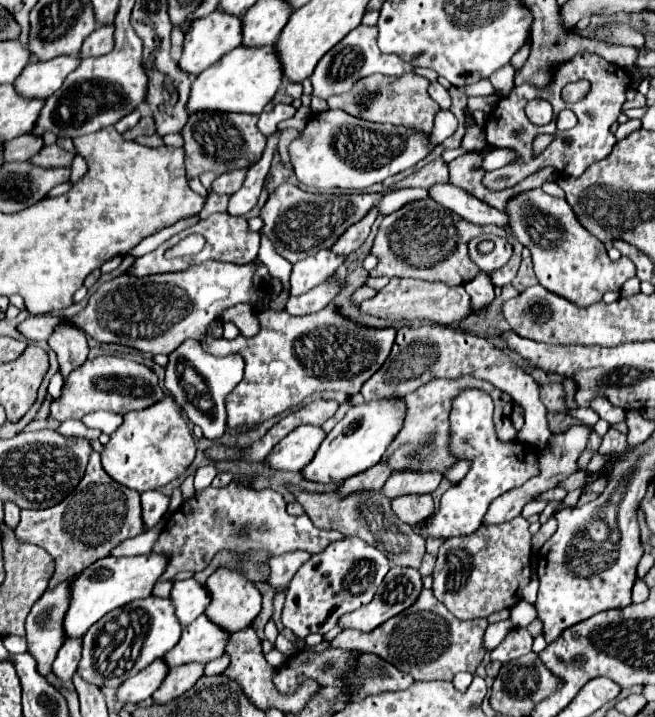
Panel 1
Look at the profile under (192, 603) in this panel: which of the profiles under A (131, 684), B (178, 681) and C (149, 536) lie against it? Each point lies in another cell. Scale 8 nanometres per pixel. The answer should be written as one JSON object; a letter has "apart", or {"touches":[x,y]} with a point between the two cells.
{"A":"apart","B":"apart","C":"apart"}

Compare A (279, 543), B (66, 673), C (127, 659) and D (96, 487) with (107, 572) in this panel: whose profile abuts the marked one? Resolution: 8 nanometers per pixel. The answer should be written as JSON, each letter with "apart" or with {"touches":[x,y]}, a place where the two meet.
{"A":{"touches":[168,560]},"B":{"touches":[75,636]},"C":{"touches":[113,610]},"D":{"touches":[93,563]}}

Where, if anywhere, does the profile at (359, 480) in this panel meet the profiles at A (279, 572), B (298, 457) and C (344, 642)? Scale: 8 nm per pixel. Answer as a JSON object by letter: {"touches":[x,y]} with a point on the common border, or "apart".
{"A":"apart","B":"apart","C":"apart"}

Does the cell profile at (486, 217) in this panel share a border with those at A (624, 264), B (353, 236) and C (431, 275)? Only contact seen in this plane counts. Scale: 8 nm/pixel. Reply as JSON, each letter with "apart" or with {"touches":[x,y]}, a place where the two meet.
{"A":{"touches":[506,218]},"B":"apart","C":{"touches":[464,217]}}

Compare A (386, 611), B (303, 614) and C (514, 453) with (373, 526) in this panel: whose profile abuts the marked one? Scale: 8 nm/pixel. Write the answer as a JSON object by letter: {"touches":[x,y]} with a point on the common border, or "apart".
{"A":{"touches":[405,565]},"B":{"touches":[371,545]},"C":{"touches":[419,532]}}

